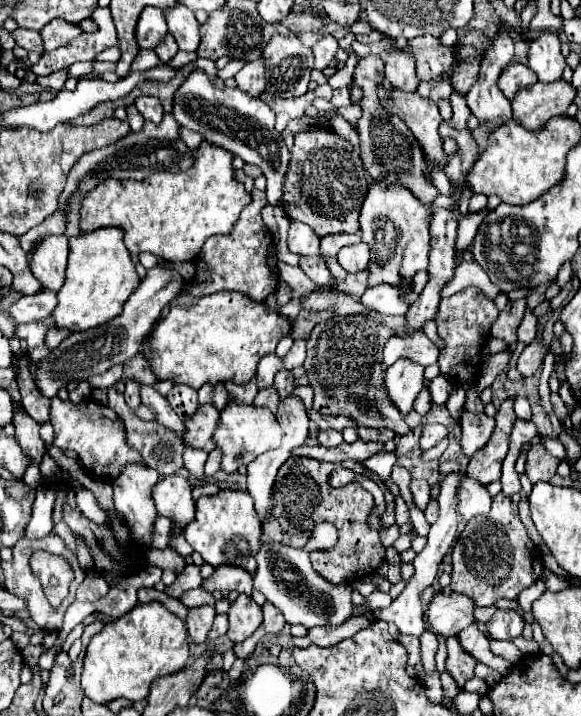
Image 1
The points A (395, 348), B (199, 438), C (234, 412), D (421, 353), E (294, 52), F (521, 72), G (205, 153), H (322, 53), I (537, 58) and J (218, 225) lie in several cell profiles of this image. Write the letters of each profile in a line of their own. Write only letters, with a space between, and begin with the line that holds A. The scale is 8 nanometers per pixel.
A D
B
C
E
F
G J
H
I

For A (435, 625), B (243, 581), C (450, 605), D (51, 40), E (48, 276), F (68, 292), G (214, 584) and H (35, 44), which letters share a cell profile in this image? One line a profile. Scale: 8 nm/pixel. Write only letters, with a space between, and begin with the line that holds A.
A C
B G
D
E
F
H

